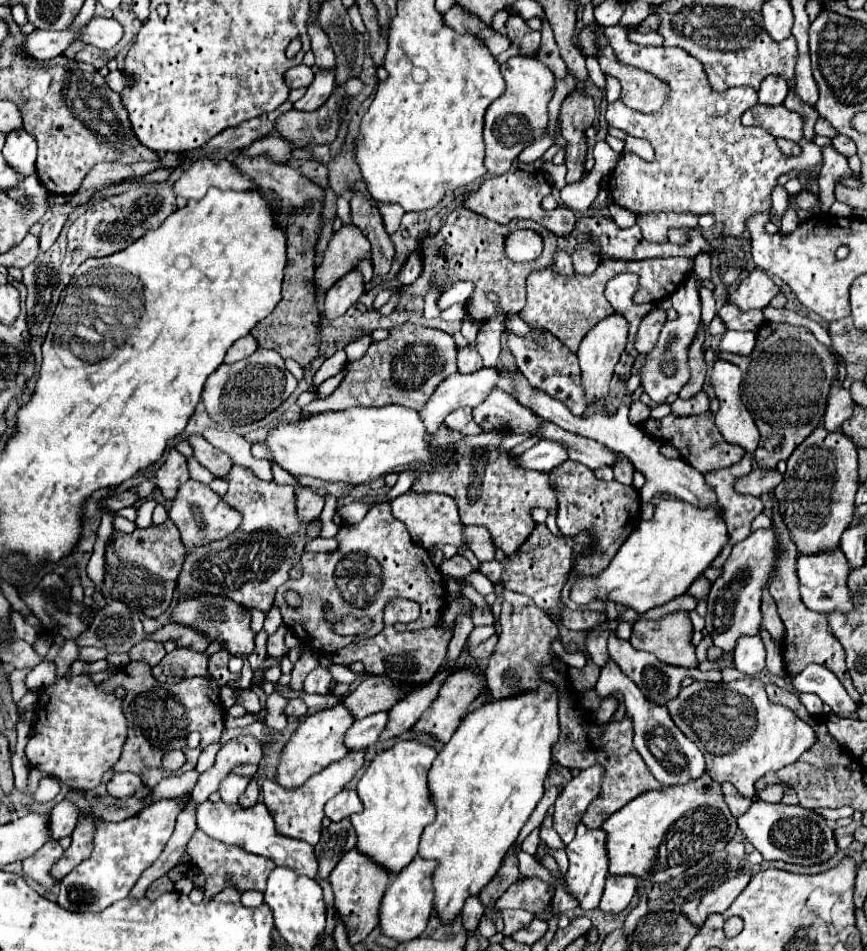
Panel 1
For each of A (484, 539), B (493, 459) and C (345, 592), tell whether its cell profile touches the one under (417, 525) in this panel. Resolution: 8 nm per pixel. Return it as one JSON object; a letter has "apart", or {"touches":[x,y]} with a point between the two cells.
{"A":{"touches":[462,536]},"B":{"touches":[442,494]},"C":{"touches":[407,530]}}

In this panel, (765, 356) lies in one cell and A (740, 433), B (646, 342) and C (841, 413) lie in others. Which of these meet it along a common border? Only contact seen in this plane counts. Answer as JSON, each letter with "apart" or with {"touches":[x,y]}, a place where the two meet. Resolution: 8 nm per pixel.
{"A":{"touches":[742,401]},"B":"apart","C":{"touches":[827,399]}}

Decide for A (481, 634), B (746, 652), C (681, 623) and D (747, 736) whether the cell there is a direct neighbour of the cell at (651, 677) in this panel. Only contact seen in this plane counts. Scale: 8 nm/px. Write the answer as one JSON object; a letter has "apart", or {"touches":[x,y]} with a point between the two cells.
{"A":"apart","B":"apart","C":{"touches":[656,657]},"D":{"touches":[674,698]}}

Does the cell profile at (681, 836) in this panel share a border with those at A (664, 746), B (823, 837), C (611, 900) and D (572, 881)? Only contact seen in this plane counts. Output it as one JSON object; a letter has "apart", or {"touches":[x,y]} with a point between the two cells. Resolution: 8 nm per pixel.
{"A":{"touches":[684,783]},"B":{"touches":[737,826]},"C":{"touches":[624,874]},"D":{"touches":[606,850]}}

